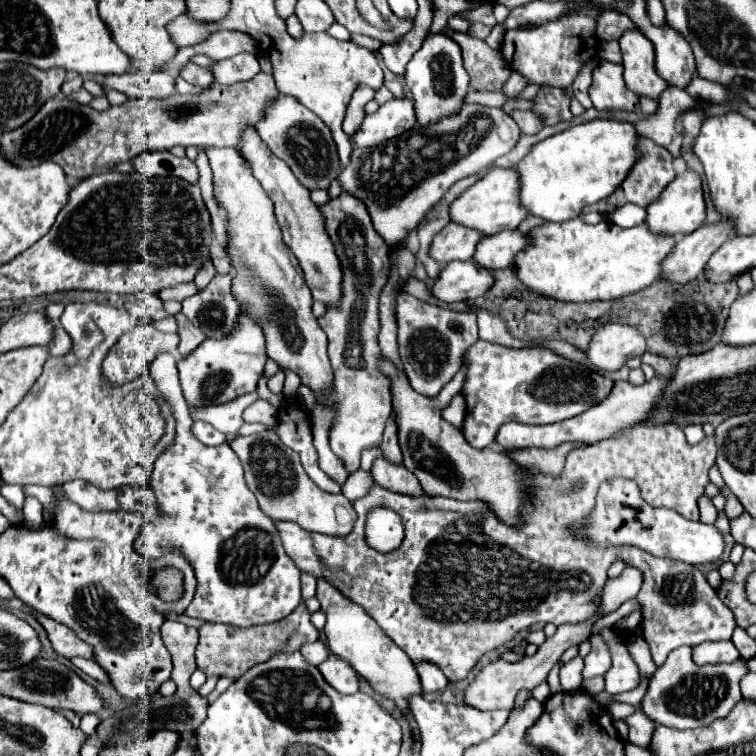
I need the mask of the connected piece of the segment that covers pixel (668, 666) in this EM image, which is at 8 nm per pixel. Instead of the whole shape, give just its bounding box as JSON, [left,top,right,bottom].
[640,646,748,730]

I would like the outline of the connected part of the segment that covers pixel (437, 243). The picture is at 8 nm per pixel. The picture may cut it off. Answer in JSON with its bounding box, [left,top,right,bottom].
[430,224,482,268]

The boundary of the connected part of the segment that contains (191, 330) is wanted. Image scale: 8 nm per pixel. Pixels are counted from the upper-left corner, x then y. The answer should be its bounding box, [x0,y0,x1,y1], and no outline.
[174,312,204,356]

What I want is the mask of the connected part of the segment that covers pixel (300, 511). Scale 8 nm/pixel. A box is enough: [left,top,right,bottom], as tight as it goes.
[230,432,356,534]

